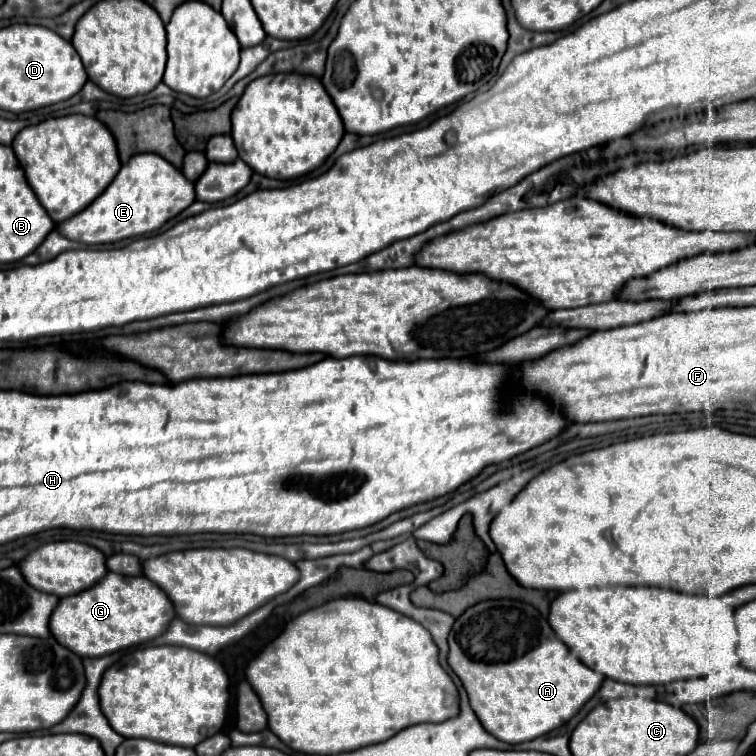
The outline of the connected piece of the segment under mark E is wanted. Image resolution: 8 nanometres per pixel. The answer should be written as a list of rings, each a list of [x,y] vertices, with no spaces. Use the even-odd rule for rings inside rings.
[[[136,154],[118,172],[112,184],[82,212],[62,222],[60,232],[82,244],[110,244],[132,236],[160,230],[170,218],[178,216],[196,200],[194,184],[158,154]]]

